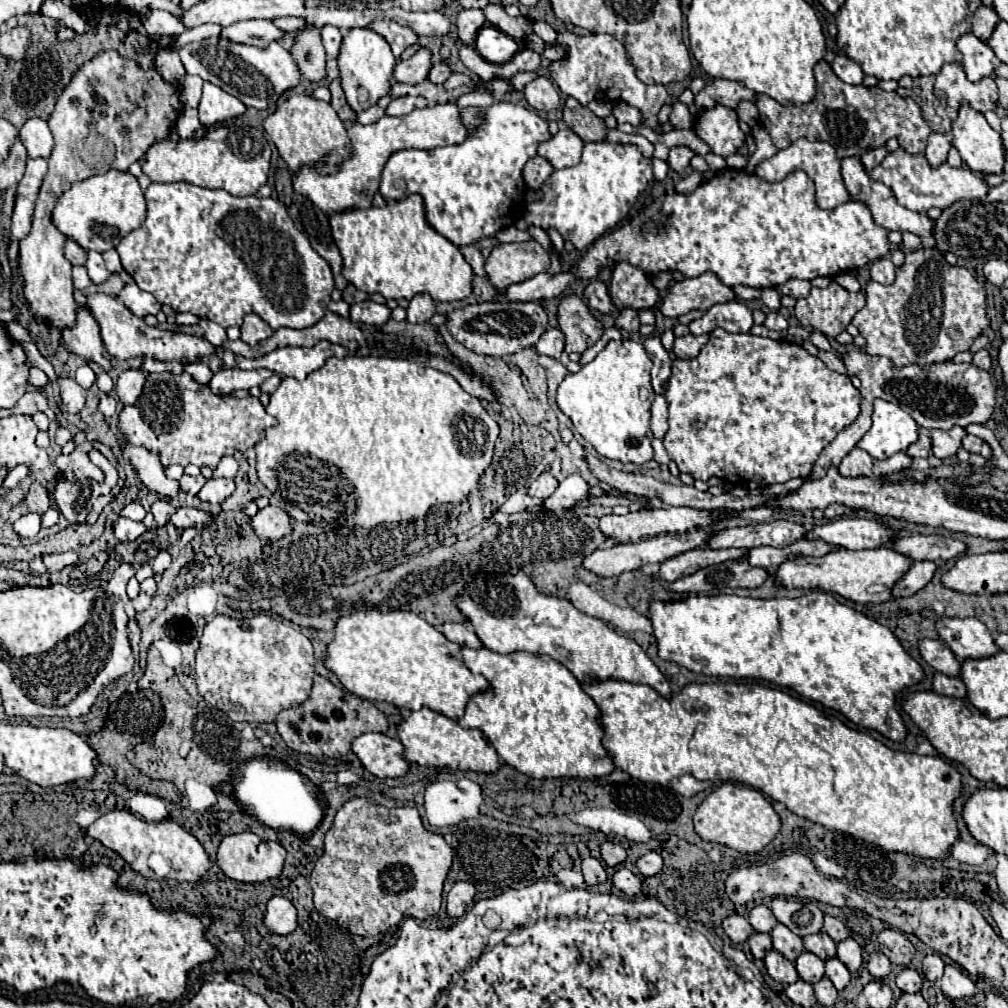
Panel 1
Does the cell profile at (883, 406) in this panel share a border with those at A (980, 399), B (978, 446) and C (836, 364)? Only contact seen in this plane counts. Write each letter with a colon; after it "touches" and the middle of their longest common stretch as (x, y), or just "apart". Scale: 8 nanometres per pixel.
A: touches (892, 403)
B: apart
C: apart

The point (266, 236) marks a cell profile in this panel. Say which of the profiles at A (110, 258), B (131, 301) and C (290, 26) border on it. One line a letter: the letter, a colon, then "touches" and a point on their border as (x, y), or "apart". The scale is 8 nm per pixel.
A: touches (119, 258)
B: touches (147, 291)
C: apart

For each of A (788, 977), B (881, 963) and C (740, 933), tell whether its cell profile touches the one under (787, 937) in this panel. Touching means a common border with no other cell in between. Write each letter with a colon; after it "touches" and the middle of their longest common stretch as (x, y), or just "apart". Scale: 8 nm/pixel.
A: touches (783, 956)
B: apart
C: apart

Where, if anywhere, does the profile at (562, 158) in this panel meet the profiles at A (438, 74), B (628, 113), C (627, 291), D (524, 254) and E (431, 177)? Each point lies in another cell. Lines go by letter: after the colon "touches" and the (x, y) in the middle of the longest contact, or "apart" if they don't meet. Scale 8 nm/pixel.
A: apart
B: apart
C: apart
D: apart
E: touches (541, 143)

